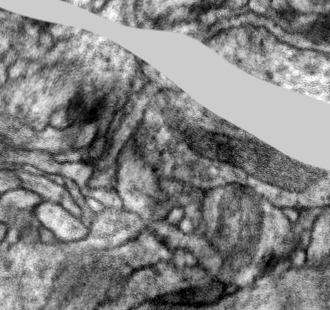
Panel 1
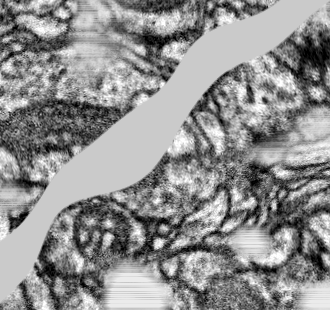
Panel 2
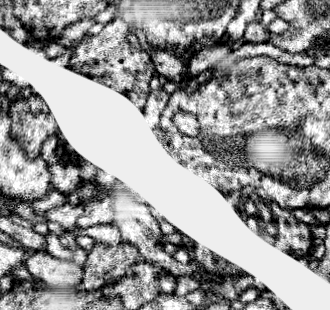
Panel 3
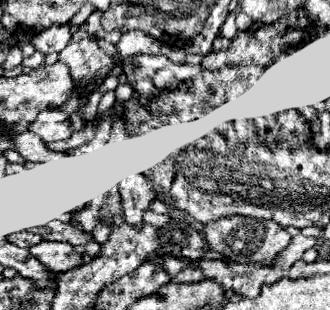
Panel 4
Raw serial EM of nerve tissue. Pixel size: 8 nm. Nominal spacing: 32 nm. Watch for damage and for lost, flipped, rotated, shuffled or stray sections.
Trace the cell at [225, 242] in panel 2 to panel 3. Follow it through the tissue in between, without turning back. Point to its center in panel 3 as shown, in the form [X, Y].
[106, 263]

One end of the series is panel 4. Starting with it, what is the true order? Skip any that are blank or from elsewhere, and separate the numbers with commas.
4, 1, 3, 2

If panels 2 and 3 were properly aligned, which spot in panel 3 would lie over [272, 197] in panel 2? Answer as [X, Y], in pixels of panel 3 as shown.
[54, 229]

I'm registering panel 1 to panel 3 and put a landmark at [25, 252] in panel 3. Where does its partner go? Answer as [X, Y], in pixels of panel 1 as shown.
[38, 198]

